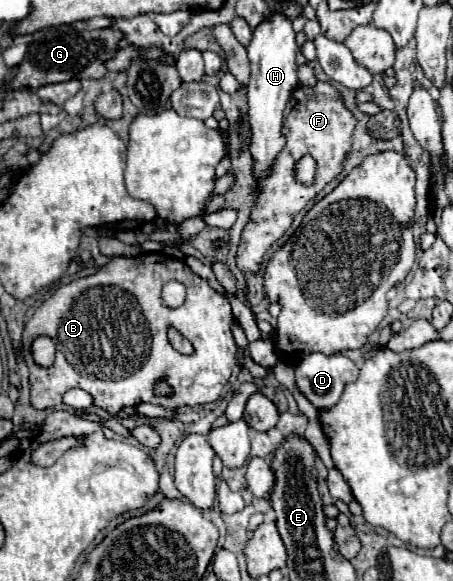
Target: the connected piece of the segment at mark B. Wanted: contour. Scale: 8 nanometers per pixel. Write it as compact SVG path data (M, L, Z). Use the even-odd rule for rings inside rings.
M154 253L154 255L142 255L142 257L112 257L112 261L110 261L106 267L102 267L96 275L90 275L90 277L84 277L84 279L76 279L76 281L72 281L72 283L68 283L68 285L62 285L50 299L46 299L46 301L34 311L32 319L26 323L24 333L22 333L22 343L24 343L26 363L28 363L28 367L30 367L30 387L32 387L32 389L30 389L30 393L32 393L32 399L30 399L30 401L32 401L32 407L36 407L36 409L56 409L56 407L62 405L62 395L64 395L68 389L72 389L72 387L80 387L80 389L88 391L88 393L92 395L92 399L94 399L94 405L100 407L100 409L104 409L104 411L108 411L110 415L116 415L116 413L120 413L124 407L136 407L136 405L140 405L140 403L162 405L162 407L172 409L172 411L178 409L178 407L182 407L182 405L204 405L204 403L212 403L212 401L216 401L216 399L220 397L220 393L222 393L224 385L228 383L230 373L232 373L232 369L234 369L234 365L236 365L236 341L234 341L232 331L230 331L232 321L234 321L234 317L232 317L232 309L230 309L228 297L222 295L222 293L218 293L206 279L198 277L196 273L192 273L192 271L188 269L188 265L184 265L184 263L180 263L180 261L162 261L162 257L160 257L158 253ZM172 279L184 283L184 285L186 285L186 291L188 291L186 303L184 303L182 307L178 307L178 309L166 307L166 305L162 303L162 299L160 299L160 289L162 289L162 285L168 283L168 281L172 281ZM170 327L174 327L176 331L180 331L180 333L194 345L194 355L182 355L182 353L178 353L178 351L168 343L168 329L170 329ZM40 335L50 337L50 339L54 341L54 345L56 345L56 359L54 359L52 367L40 367L40 365L36 365L34 359L32 359L32 341L34 341L36 337L40 337ZM162 377L168 379L168 381L170 381L168 385L174 389L174 393L172 393L170 397L158 397L158 395L152 393L154 381L156 381L156 379L162 379Z

